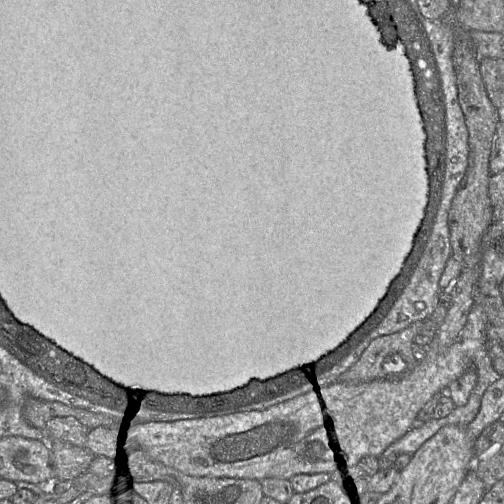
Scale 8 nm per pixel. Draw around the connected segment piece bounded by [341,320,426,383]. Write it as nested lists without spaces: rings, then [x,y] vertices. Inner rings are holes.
[[[426,320],[420,321],[400,332],[373,339],[355,365],[341,376],[341,381],[365,383],[378,379],[399,377],[408,372],[426,355],[426,347],[414,345],[415,338],[419,335],[421,327],[425,322]]]

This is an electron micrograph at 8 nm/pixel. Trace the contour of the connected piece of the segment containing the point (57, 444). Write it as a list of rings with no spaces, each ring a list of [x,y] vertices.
[[[48,441],[48,443],[53,481],[74,480],[88,471],[94,458],[89,450],[61,441]]]

